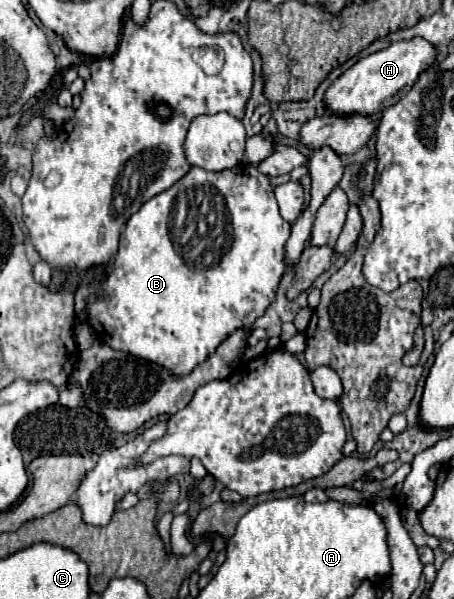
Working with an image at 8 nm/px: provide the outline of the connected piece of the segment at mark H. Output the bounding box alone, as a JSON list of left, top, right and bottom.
[326,38,438,114]

